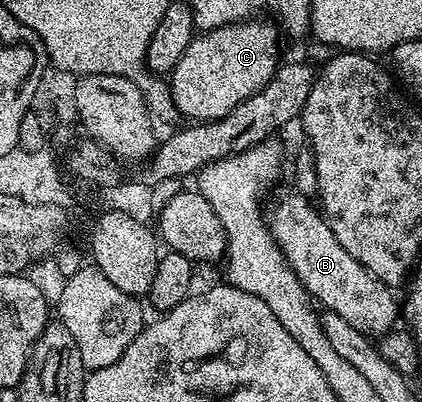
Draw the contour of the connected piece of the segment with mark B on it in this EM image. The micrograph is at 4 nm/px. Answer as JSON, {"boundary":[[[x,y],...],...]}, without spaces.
{"boundary":[[[289,192],[277,202],[273,218],[268,219],[269,230],[279,244],[283,256],[291,264],[295,276],[318,307],[335,312],[335,316],[347,320],[351,328],[370,336],[380,336],[394,329],[397,322],[397,298],[394,287],[388,286],[379,276],[367,272],[331,232],[322,211],[313,206],[308,197],[300,192]]]}

